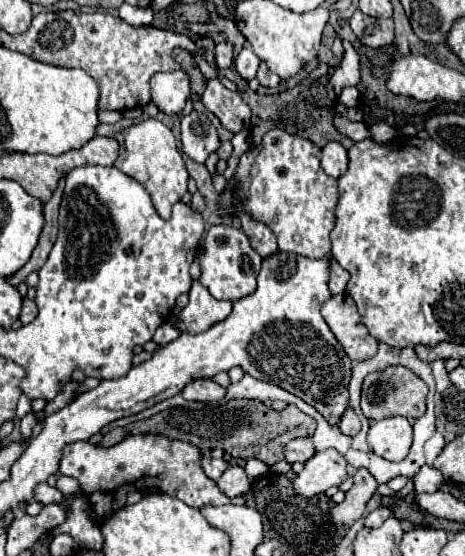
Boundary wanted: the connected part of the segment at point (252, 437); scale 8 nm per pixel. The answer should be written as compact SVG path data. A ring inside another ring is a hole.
M229 400L223 406L213 406L213 408L203 408L203 410L185 410L185 408L171 408L165 412L159 412L147 420L133 422L125 428L113 428L109 430L101 446L115 446L129 434L163 434L167 438L177 438L189 444L195 444L201 448L205 454L207 450L221 448L233 458L259 458L265 464L273 466L275 462L283 460L283 450L285 444L295 440L295 438L305 438L315 432L315 420L307 414L303 414L297 406L289 404L285 410L275 412L273 408L265 406L259 400ZM225 408L225 410L223 410Z

